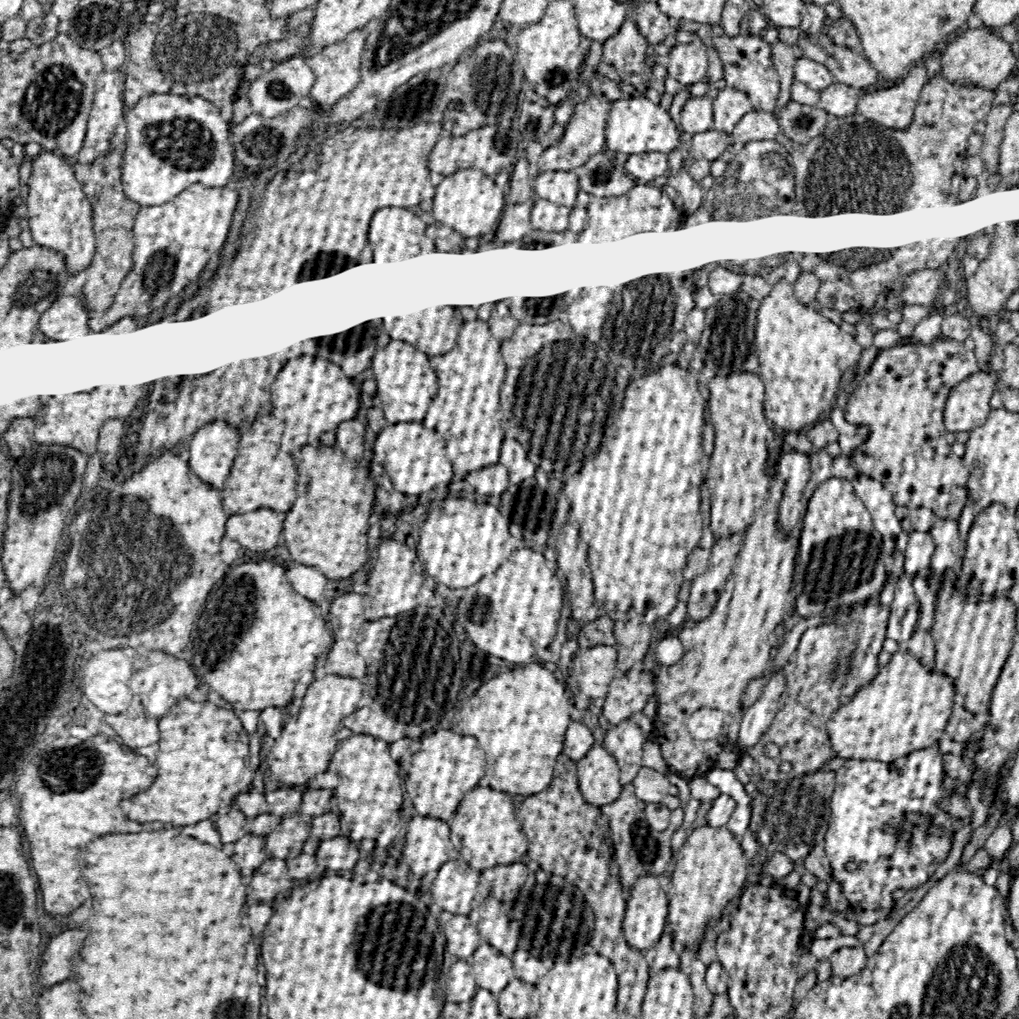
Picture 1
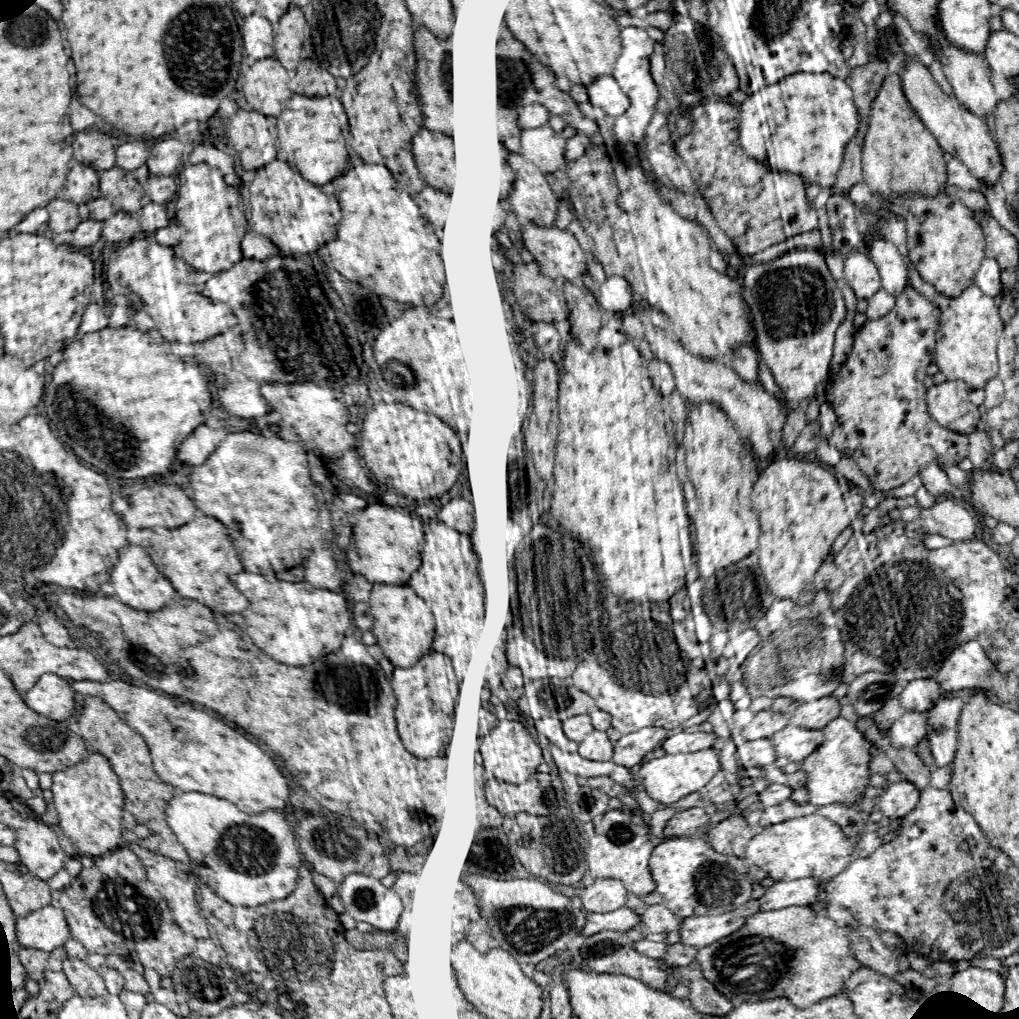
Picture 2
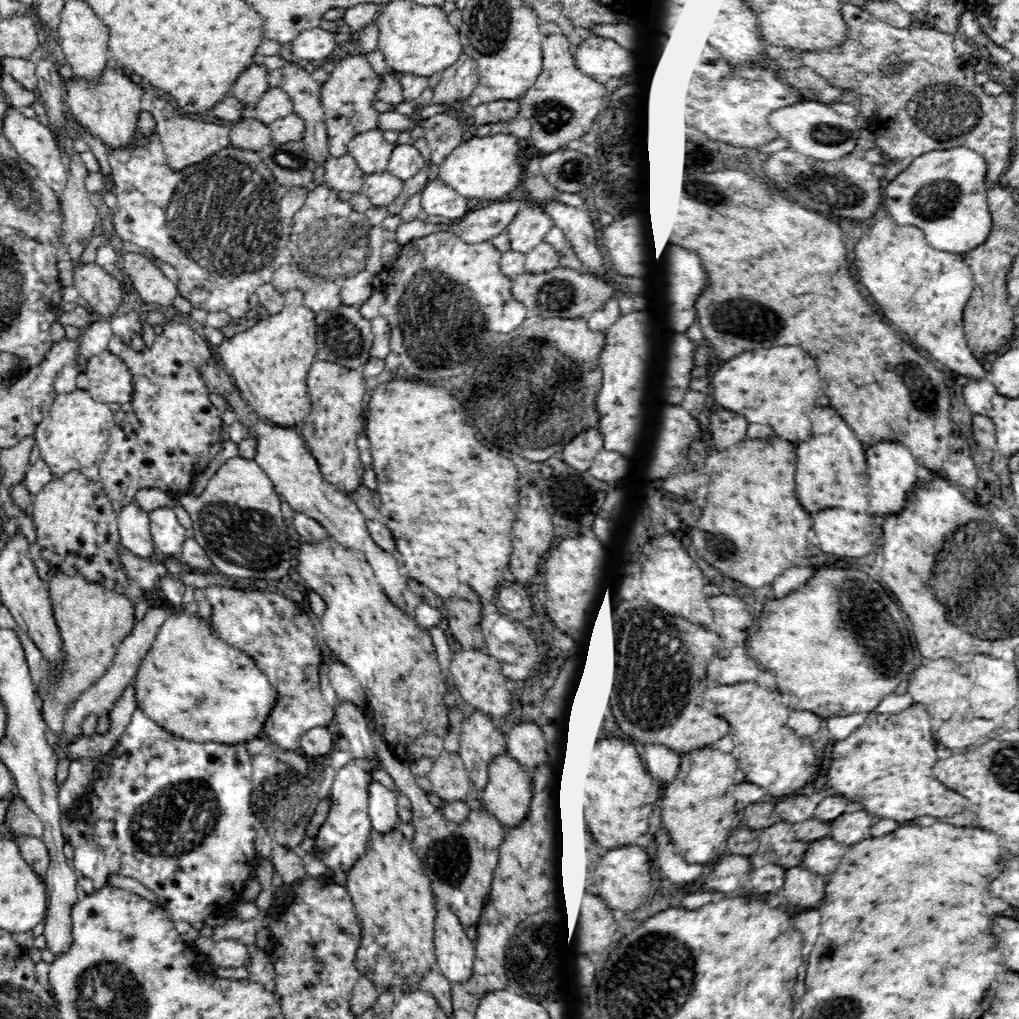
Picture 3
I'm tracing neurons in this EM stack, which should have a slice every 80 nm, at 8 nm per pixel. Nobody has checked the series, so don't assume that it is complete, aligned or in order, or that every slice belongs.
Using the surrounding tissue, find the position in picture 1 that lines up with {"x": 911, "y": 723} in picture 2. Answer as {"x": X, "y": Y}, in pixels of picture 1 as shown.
{"x": 824, "y": 78}

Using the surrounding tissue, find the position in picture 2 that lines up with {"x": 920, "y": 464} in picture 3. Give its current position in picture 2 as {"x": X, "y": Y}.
{"x": 108, "y": 591}

